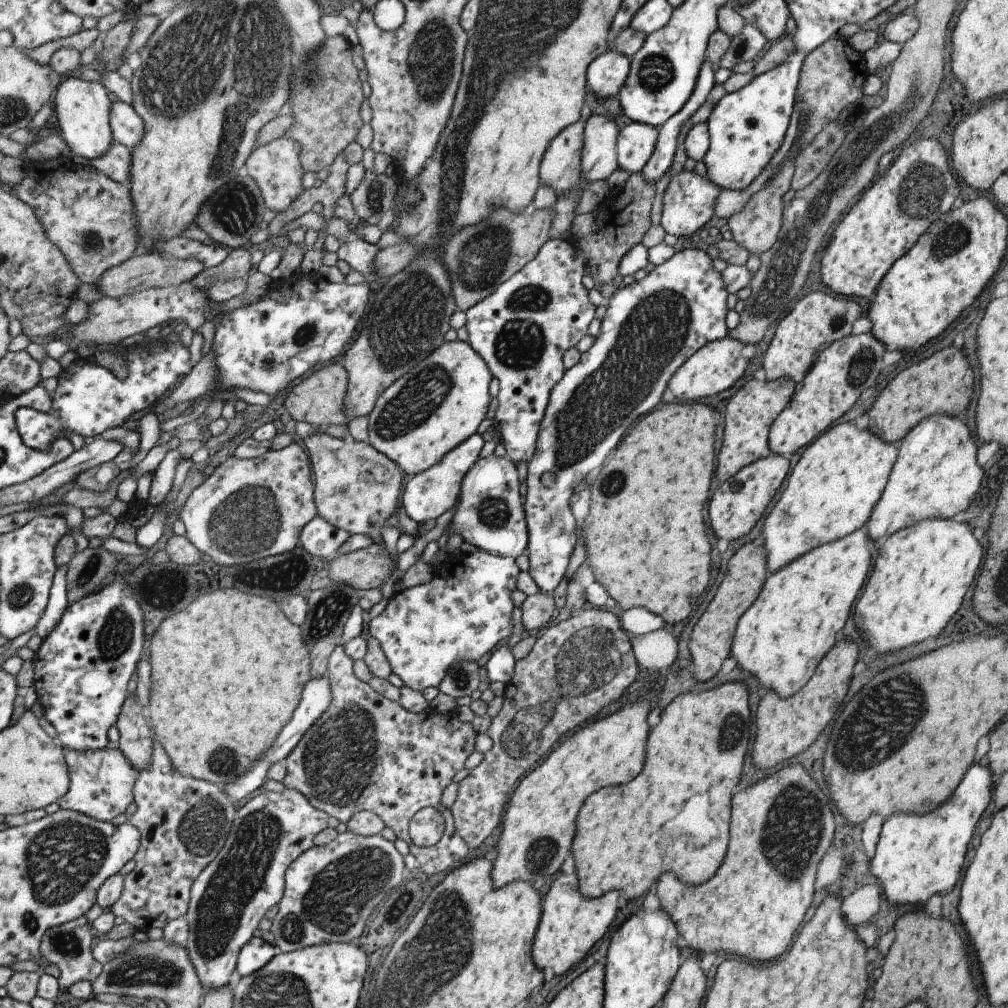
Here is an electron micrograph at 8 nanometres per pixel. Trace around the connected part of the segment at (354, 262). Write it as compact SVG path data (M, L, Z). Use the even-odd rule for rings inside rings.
M358 237L351 242L343 241L336 254L339 260L347 262L350 268L364 277L365 282L369 282L379 278L372 270L372 260L377 251L375 245L369 244Z

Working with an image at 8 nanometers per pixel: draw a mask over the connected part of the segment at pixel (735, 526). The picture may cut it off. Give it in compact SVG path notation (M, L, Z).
M769 454L765 458L744 466L731 478L719 483L707 504L709 528L713 530L713 534L724 542L745 536L761 518L763 510L779 490L783 478L787 476L787 470L789 470L788 456Z

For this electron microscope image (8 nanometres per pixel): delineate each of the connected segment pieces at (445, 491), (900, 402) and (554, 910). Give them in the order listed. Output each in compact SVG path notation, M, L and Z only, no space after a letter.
M473 433L467 440L444 454L443 458L439 459L439 462L436 462L427 470L408 478L407 483L401 488L399 506L403 506L406 515L413 522L423 522L429 520L429 518L436 518L456 503L461 479L478 459L477 456L481 452L483 443L484 441L481 439L480 434Z
M951 346L943 348L899 372L882 389L866 412L868 416L866 431L872 432L884 443L897 445L911 427L915 427L925 417L946 415L957 418L963 415L973 392L971 386L973 386L973 376L963 354Z
M574 872L569 875L557 874L548 891L540 900L540 917L531 941L531 956L534 965L548 976L561 975L581 960L587 950L605 934L615 918L619 907L617 892L607 891L605 896L586 899L579 894Z

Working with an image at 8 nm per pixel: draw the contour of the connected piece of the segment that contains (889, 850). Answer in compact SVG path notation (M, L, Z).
M971 766L965 772L965 776L961 778L953 796L943 806L937 806L933 812L923 814L923 816L893 814L883 822L874 854L870 859L869 870L880 886L883 899L885 898L891 908L901 911L907 906L906 904L920 904L923 907L933 894L946 896L947 892L953 890L953 886L961 874L963 856L967 852L967 844L973 836L975 824L981 818L983 810L987 808L989 800L991 800L991 774L983 766Z

